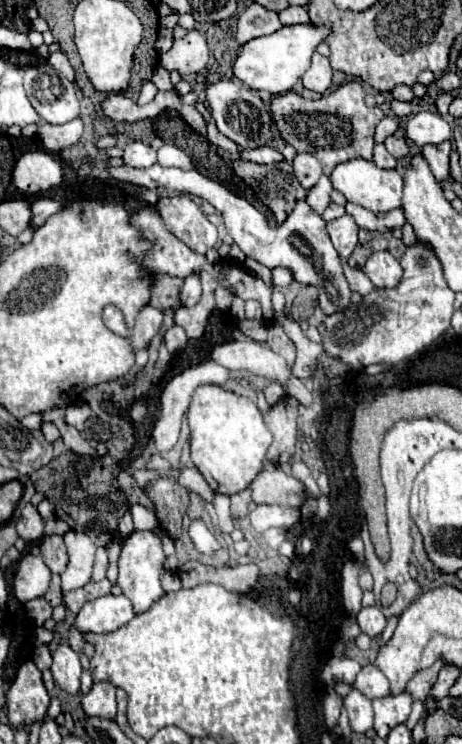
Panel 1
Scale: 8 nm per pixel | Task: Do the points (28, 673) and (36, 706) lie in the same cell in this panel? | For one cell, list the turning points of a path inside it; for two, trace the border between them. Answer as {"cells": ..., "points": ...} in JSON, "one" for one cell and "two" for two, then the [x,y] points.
{"cells":"one","points":[[31,691]]}

